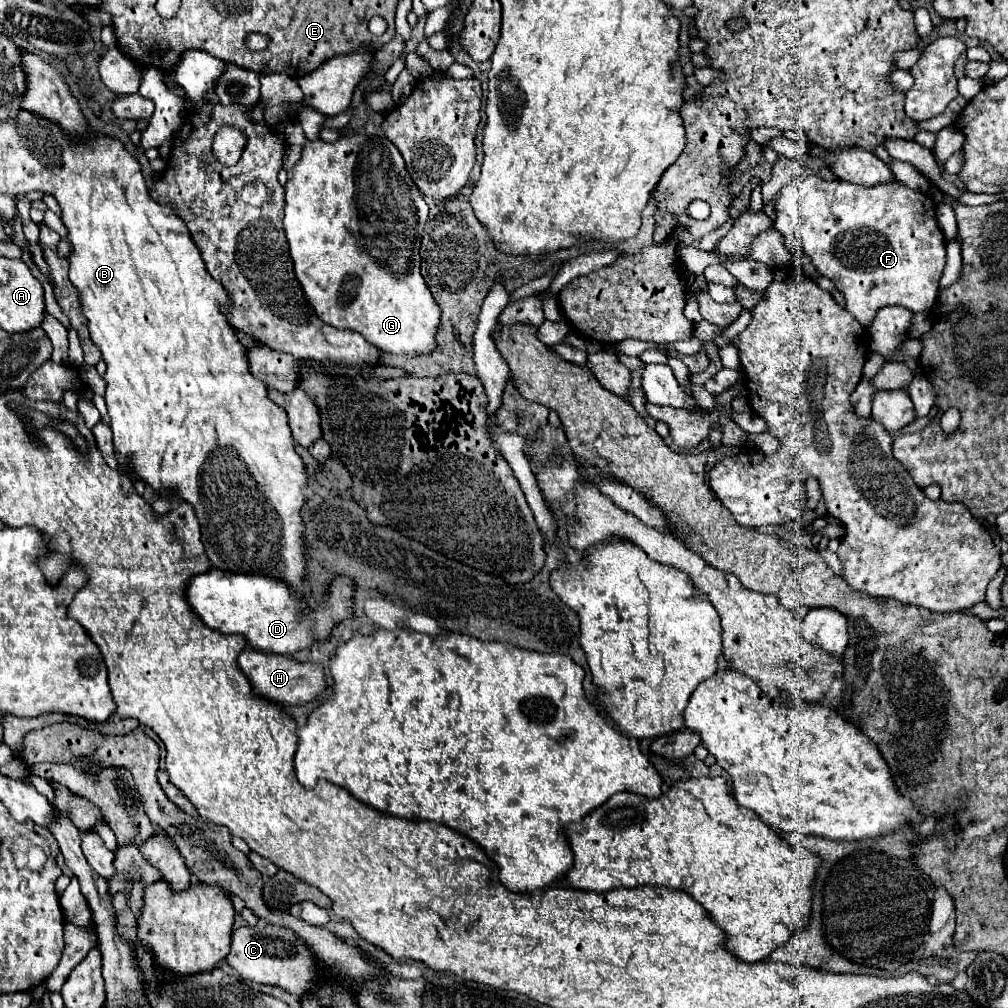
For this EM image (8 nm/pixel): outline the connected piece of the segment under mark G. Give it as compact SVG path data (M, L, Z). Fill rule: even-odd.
M290 123L290 127L286 127L286 141L290 145L300 145L302 147L302 157L300 161L288 171L288 183L286 183L286 209L284 209L284 229L286 229L286 239L290 245L290 255L294 261L294 271L296 277L310 301L310 305L314 307L316 315L328 323L334 325L338 329L352 329L358 331L360 335L364 335L374 347L378 347L380 351L386 353L396 353L396 355L406 355L406 353L426 353L434 347L434 333L440 325L440 307L436 305L436 301L432 299L432 293L428 291L422 275L420 275L420 239L422 239L422 231L424 231L424 223L428 219L428 205L422 197L422 193L418 191L418 187L414 185L414 181L410 179L406 167L404 167L404 159L400 155L400 151L390 143L390 139L386 139L384 135L364 135L364 133L348 133L342 135L338 141L334 143L326 143L322 139L314 139L310 141L306 137L306 133L302 131L300 123Z

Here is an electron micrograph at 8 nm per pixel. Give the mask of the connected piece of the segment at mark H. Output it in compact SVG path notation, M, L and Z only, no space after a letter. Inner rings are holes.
M248 647L240 653L238 665L248 675L250 683L252 683L254 691L258 691L258 695L262 695L274 703L282 703L282 705L302 705L302 703L316 701L316 697L322 695L328 687L322 665L300 663L292 657L278 655L278 653L264 653L264 651L254 651L252 647Z

